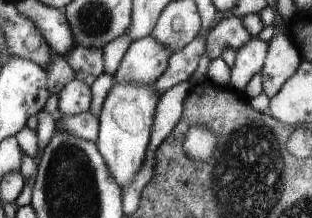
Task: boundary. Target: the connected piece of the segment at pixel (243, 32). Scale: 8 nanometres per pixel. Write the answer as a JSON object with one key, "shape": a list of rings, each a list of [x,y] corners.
{"shape":[[[231,16],[223,22],[219,22],[217,28],[213,28],[213,32],[207,38],[207,54],[211,60],[219,58],[223,48],[233,48],[235,52],[251,38],[251,34],[247,32],[245,24],[241,18]]]}

